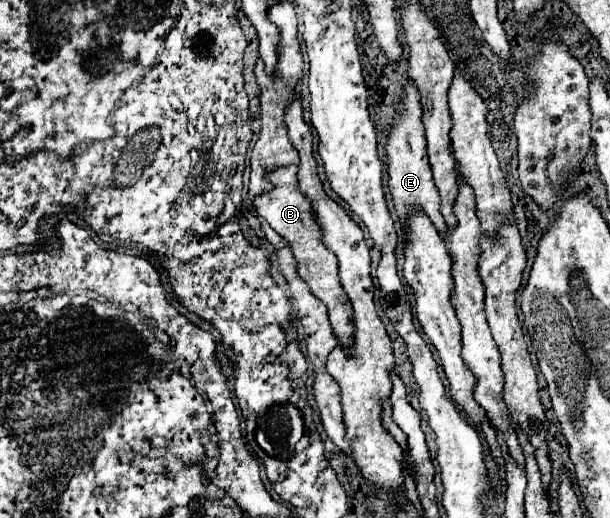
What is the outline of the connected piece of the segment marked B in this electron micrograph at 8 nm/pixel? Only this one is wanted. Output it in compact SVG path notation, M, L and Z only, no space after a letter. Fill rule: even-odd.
M280 168L280 172L272 172L272 180L276 180L276 188L274 192L268 192L268 196L260 196L260 200L256 200L256 214L266 220L290 244L298 264L298 274L304 278L304 282L308 282L312 294L316 294L328 306L334 334L348 352L354 344L352 332L356 330L352 322L352 304L338 278L336 254L330 252L322 242L322 230L312 212L312 200L298 192L298 168Z

